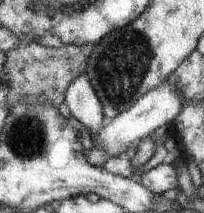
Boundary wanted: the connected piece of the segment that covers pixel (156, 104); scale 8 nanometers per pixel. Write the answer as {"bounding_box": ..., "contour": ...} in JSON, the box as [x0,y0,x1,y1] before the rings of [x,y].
{"bounding_box":[91,83,185,157],"contour":[[[161,83],[159,87],[149,91],[134,107],[131,107],[117,117],[105,119],[105,125],[99,129],[99,133],[91,134],[92,143],[99,146],[101,151],[109,157],[118,157],[131,145],[141,143],[145,137],[149,137],[155,129],[170,125],[175,117],[183,111],[185,97],[173,87],[171,83]]]}

